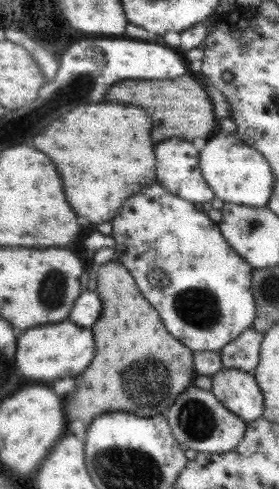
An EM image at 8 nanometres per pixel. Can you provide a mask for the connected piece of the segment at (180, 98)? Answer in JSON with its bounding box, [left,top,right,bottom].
[106,75,216,141]

